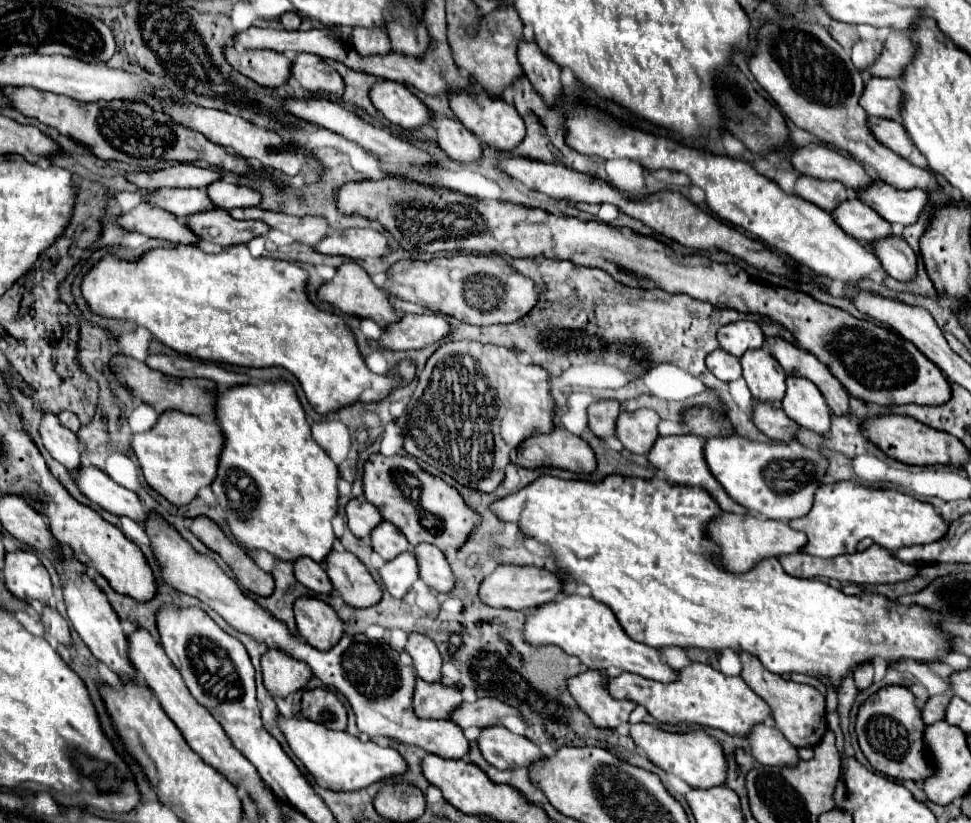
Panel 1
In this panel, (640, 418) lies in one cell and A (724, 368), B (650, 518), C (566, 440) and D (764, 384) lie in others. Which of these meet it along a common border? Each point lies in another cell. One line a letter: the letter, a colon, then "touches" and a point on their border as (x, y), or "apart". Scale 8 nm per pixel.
A: apart
B: apart
C: apart
D: apart

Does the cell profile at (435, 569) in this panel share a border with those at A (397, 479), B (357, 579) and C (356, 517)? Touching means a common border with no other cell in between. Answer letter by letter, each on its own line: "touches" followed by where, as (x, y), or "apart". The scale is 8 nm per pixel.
A: touches (429, 543)
B: apart
C: apart

